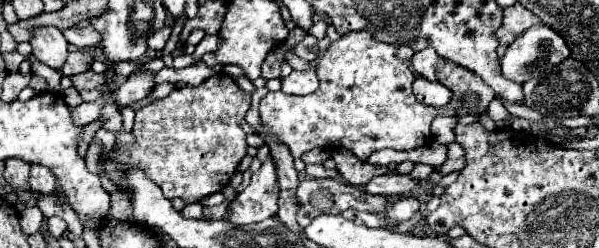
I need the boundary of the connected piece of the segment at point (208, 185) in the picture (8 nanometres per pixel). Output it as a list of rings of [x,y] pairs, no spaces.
[[[217,73],[203,81],[197,87],[181,87],[173,89],[165,99],[155,99],[147,107],[139,109],[135,113],[135,127],[133,147],[121,149],[121,153],[109,153],[107,159],[99,159],[99,175],[105,175],[113,181],[117,189],[123,191],[119,183],[119,171],[125,171],[127,167],[139,167],[151,181],[155,181],[163,195],[167,199],[181,197],[185,203],[197,203],[223,187],[229,185],[233,173],[237,171],[241,159],[247,155],[247,143],[245,143],[245,131],[239,127],[239,121],[245,117],[247,109],[251,107],[251,95],[237,87],[235,79],[227,73]]]

